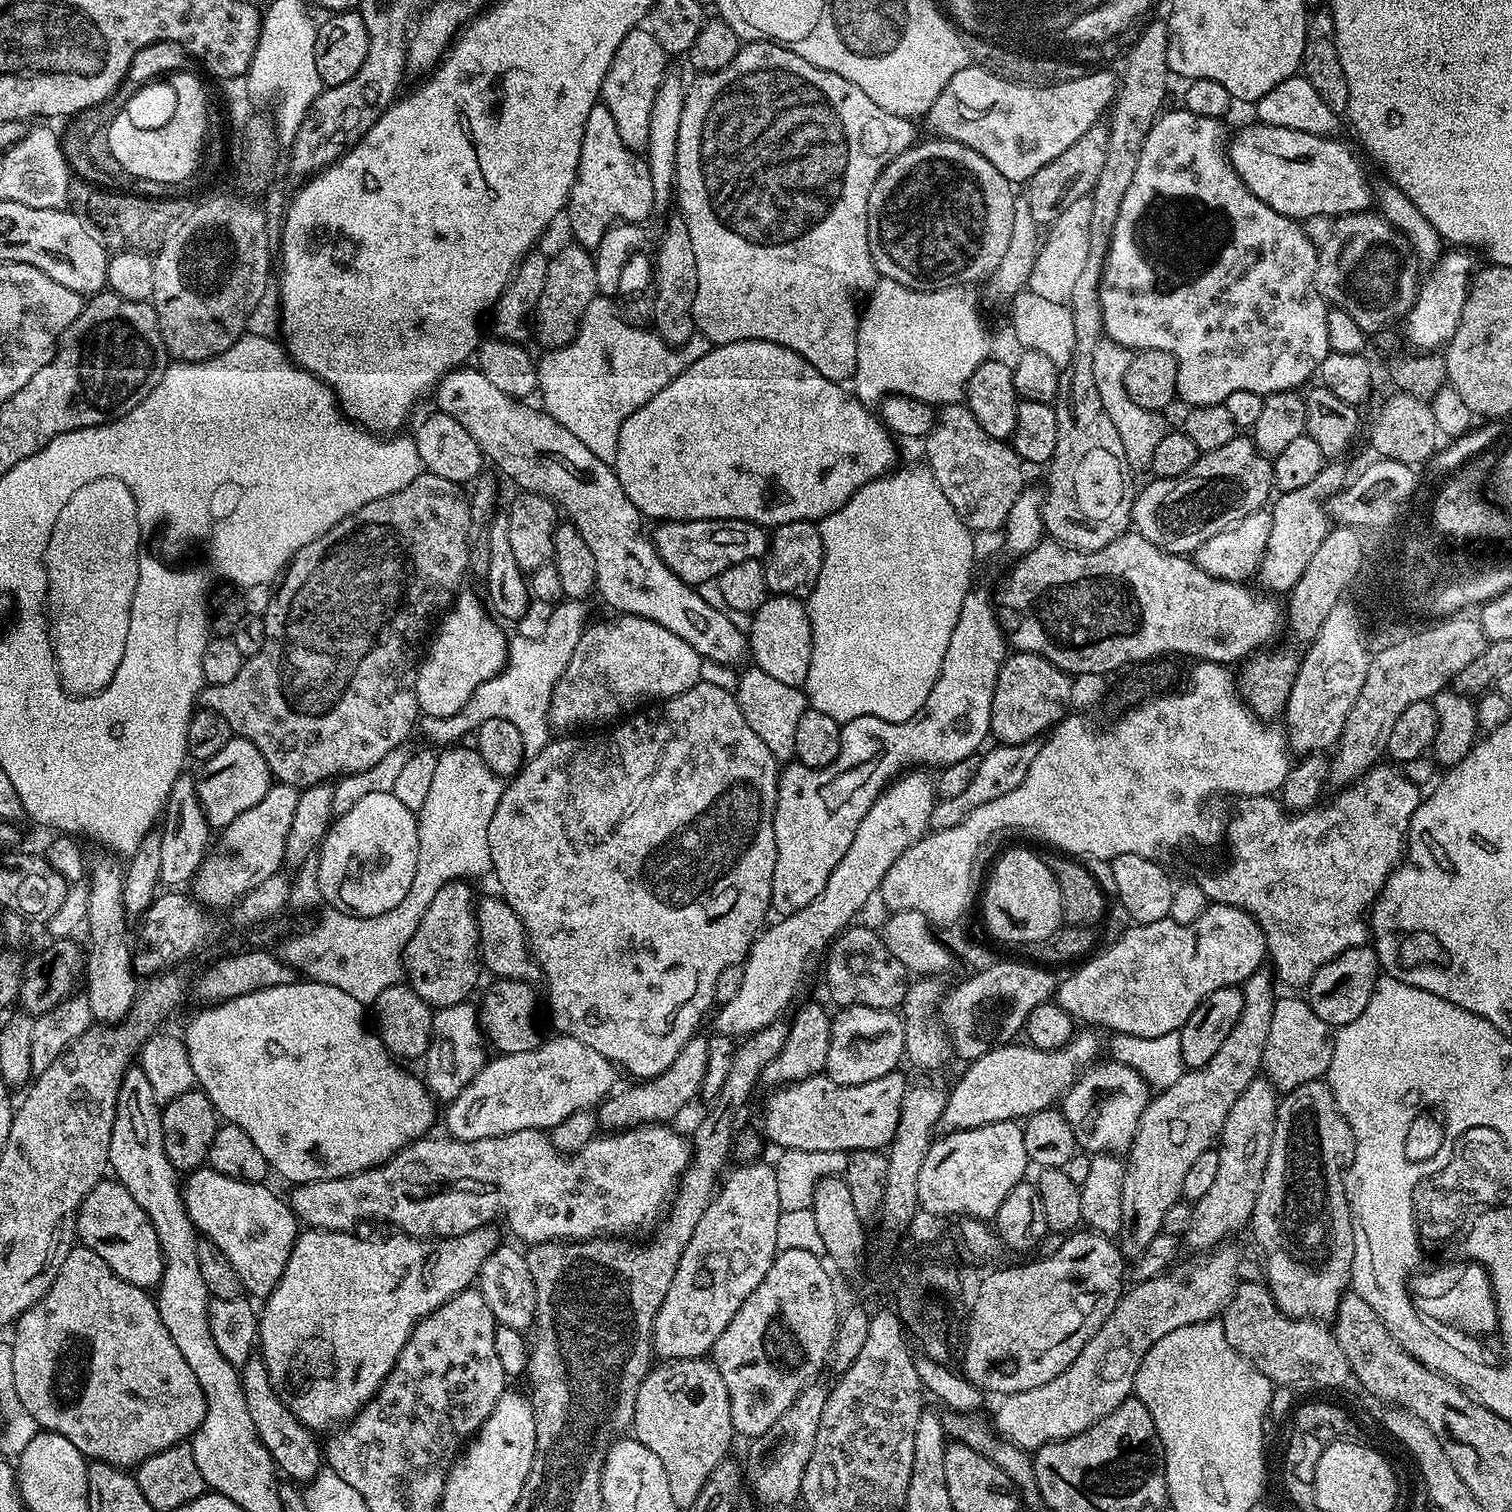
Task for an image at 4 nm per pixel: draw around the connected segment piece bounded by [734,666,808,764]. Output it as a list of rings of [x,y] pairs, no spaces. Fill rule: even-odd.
[[[750,666],[745,673],[739,675],[738,685],[734,689],[736,701],[742,716],[749,723],[754,734],[758,734],[762,742],[774,754],[777,763],[789,763],[795,757],[794,737],[798,719],[808,707],[807,695],[803,689],[786,685],[776,678],[770,677],[761,668]]]

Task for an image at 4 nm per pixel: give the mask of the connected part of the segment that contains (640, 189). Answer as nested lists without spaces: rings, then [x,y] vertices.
[[[597,102],[586,118],[580,165],[566,205],[566,217],[572,227],[571,239],[581,248],[595,250],[613,224],[627,222],[639,225],[655,208],[654,182],[650,178],[647,159],[631,152],[626,142],[618,138],[610,110],[606,110],[603,102]]]

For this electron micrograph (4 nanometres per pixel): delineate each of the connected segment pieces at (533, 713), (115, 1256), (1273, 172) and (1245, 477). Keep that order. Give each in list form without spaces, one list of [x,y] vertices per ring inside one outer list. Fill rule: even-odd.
[[[565,598],[553,607],[550,624],[542,637],[526,638],[519,634],[513,635],[507,641],[507,660],[504,668],[496,676],[480,684],[458,713],[419,717],[418,732],[427,739],[425,741],[436,748],[450,746],[460,738],[475,733],[483,722],[490,721],[491,718],[503,718],[517,727],[518,734],[523,738],[523,752],[527,759],[532,759],[540,753],[552,738],[548,714],[553,687],[562,678],[574,654],[574,646],[578,646],[589,623],[586,605],[584,600]]]
[[[105,1178],[86,1194],[80,1212],[76,1216],[76,1235],[85,1248],[94,1250],[118,1278],[130,1282],[145,1290],[152,1290],[159,1285],[164,1273],[164,1255],[158,1242],[158,1234],[150,1218],[130,1198],[130,1190],[115,1179]]]
[[[1252,122],[1249,128],[1244,128],[1236,137],[1231,137],[1228,148],[1228,159],[1232,161],[1234,170],[1242,178],[1242,182],[1266,206],[1278,210],[1278,214],[1290,216],[1301,222],[1312,216],[1345,216],[1351,212],[1362,212],[1373,203],[1374,188],[1368,185],[1368,172],[1364,164],[1343,144],[1332,136],[1315,136],[1302,134],[1302,130],[1286,130],[1286,126],[1270,126]]]
[[[1238,434],[1226,446],[1201,454],[1184,476],[1171,482],[1159,478],[1149,479],[1149,484],[1139,489],[1132,504],[1132,524],[1142,538],[1146,538],[1163,552],[1192,554],[1206,538],[1214,538],[1222,530],[1232,527],[1242,518],[1261,511],[1274,492],[1272,460],[1263,456],[1247,435]]]

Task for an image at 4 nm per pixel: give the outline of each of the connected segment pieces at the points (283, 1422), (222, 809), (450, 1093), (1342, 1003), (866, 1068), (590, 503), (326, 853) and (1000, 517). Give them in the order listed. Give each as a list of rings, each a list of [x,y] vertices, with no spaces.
[[[253,1358],[248,1360],[240,1369],[240,1381],[246,1394],[246,1410],[250,1410],[250,1422],[254,1422],[254,1430],[258,1438],[266,1446],[266,1450],[272,1456],[272,1460],[281,1473],[284,1472],[289,1481],[292,1482],[311,1482],[315,1480],[316,1475],[320,1473],[322,1467],[322,1448],[316,1445],[313,1429],[307,1428],[300,1423],[300,1419],[292,1413],[282,1402],[282,1398],[272,1388],[272,1383],[268,1377],[268,1371],[264,1365],[263,1359]]]
[[[233,738],[214,754],[214,758],[203,761],[200,776],[195,777],[196,797],[213,829],[223,830],[242,810],[250,810],[250,806],[258,806],[262,798],[266,798],[268,789],[274,783],[272,771],[268,769],[266,758],[248,740]]]
[[[465,1002],[449,1008],[441,1008],[432,1018],[432,1041],[423,1057],[422,1079],[437,1101],[451,1102],[473,1080],[486,1063],[486,1040],[478,1023],[478,1008],[475,1003]]]
[[[1363,944],[1350,950],[1342,950],[1330,962],[1326,962],[1314,974],[1308,983],[1306,999],[1308,1005],[1329,1026],[1339,1026],[1354,1022],[1362,1010],[1366,1010],[1366,1002],[1370,1002],[1370,994],[1374,994],[1374,986],[1382,975],[1380,959],[1376,956],[1375,947]]]
[[[849,1004],[832,1016],[826,1074],[836,1084],[865,1084],[897,1071],[905,1059],[904,1022],[895,1011]]]
[[[461,366],[448,372],[436,385],[435,396],[435,407],[450,414],[454,422],[459,422],[470,433],[470,438],[478,442],[485,457],[500,467],[501,477],[509,476],[517,484],[517,489],[545,496],[547,500],[555,503],[563,515],[564,512],[568,515],[565,517],[570,518],[578,534],[586,538],[586,546],[590,546],[590,554],[594,554],[595,591],[598,596],[600,592],[601,598],[613,608],[613,613],[646,618],[650,622],[658,622],[658,626],[666,626],[670,634],[678,634],[682,642],[690,645],[701,661],[713,660],[716,663],[736,666],[746,656],[749,646],[745,629],[739,628],[732,621],[735,619],[723,607],[715,608],[706,597],[696,593],[699,591],[693,585],[682,582],[682,578],[678,578],[678,574],[674,574],[666,566],[666,562],[662,562],[651,539],[640,533],[640,511],[636,509],[634,502],[630,502],[626,490],[622,490],[622,482],[618,482],[616,469],[611,463],[600,461],[597,454],[592,454],[565,426],[539,407],[531,408],[523,399],[502,394],[502,390],[492,385],[486,374],[482,374],[475,367]]]
[[[395,791],[388,793],[368,794],[354,804],[346,814],[335,817],[331,823],[331,827],[324,836],[322,845],[318,849],[318,874],[316,881],[320,887],[320,894],[323,903],[328,903],[327,907],[334,912],[345,912],[351,916],[377,916],[385,914],[386,910],[393,910],[394,906],[398,906],[398,902],[402,902],[402,898],[406,898],[406,892],[414,882],[414,870],[418,866],[418,834],[416,833],[417,817],[414,815],[413,809],[406,807],[405,804],[396,797]]]
[[[958,403],[946,404],[939,409],[936,424],[928,431],[923,444],[928,455],[928,471],[965,526],[976,534],[999,533],[1010,514],[1010,506],[1014,506],[1026,487],[1025,465],[1011,443],[990,438],[990,434],[978,426],[978,418],[974,418],[972,411]]]

